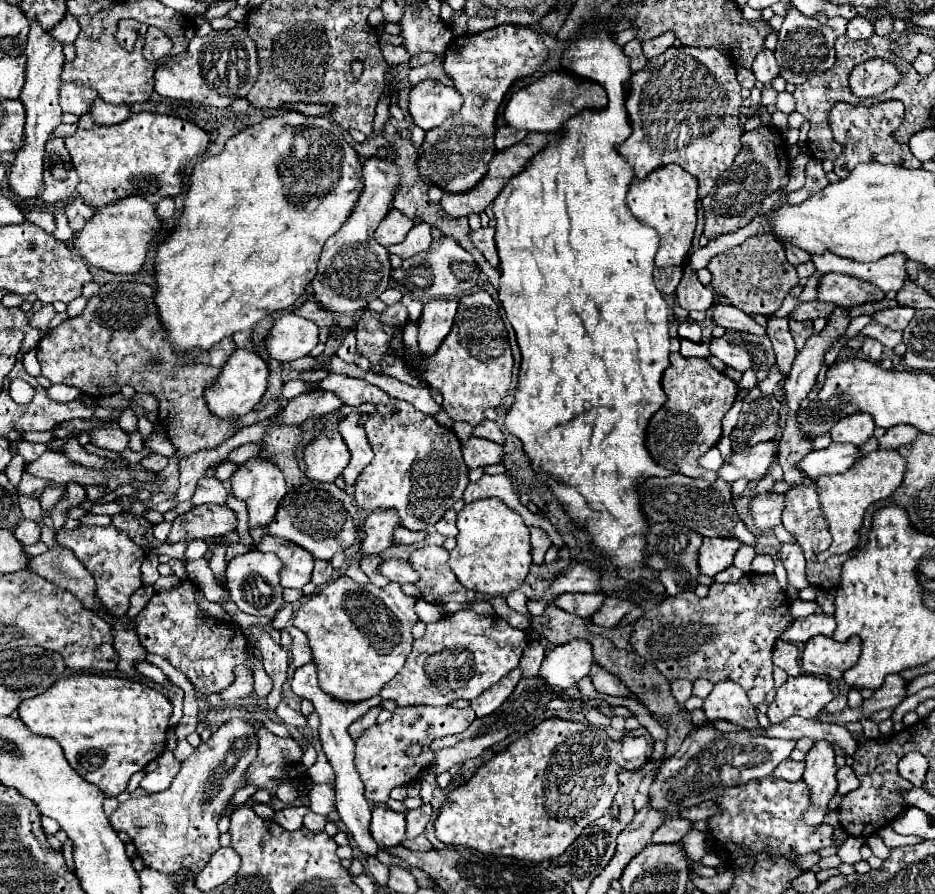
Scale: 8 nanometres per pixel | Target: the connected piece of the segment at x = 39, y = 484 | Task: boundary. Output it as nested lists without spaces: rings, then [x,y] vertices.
[[[27,472],[23,474],[19,486],[17,486],[17,492],[23,494],[23,496],[31,496],[31,498],[39,498],[41,492],[47,488],[47,484],[51,484],[49,480],[43,480],[43,478],[35,478],[35,476],[29,476]]]

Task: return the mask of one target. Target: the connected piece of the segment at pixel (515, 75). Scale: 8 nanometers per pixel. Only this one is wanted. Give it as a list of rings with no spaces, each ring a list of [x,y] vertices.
[[[501,24],[479,34],[467,32],[467,36],[457,36],[443,56],[443,68],[465,102],[461,112],[425,134],[417,158],[419,176],[451,194],[463,194],[475,188],[487,174],[487,164],[495,154],[495,120],[505,94],[519,78],[533,76],[547,56],[549,48],[543,38],[523,26]]]

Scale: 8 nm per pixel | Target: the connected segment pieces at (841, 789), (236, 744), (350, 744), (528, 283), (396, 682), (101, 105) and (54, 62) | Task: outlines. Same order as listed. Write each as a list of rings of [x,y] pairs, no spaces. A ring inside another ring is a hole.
[[[843,766],[837,770],[837,780],[839,780],[839,786],[837,786],[837,794],[849,794],[851,790],[859,788],[859,780],[855,776],[855,772],[851,770],[851,766]]]
[[[241,718],[227,720],[181,764],[179,774],[167,790],[119,804],[109,822],[115,832],[123,830],[131,836],[137,856],[147,868],[163,874],[191,870],[197,876],[219,848],[217,822],[225,814],[233,794],[245,786],[243,772],[247,772],[255,756],[255,726]]]
[[[305,664],[301,668],[295,670],[295,676],[291,680],[291,688],[297,696],[309,700],[313,706],[315,706],[315,712],[319,714],[321,718],[321,728],[319,728],[319,740],[321,740],[321,746],[323,746],[323,752],[329,760],[329,764],[333,766],[333,772],[335,772],[335,794],[337,794],[337,812],[339,812],[339,820],[345,824],[345,828],[351,832],[351,836],[355,838],[359,850],[367,856],[375,856],[379,846],[375,844],[375,840],[371,840],[371,830],[369,830],[369,822],[371,822],[371,804],[367,802],[367,798],[363,796],[363,782],[359,780],[359,774],[355,770],[355,764],[353,764],[353,756],[355,756],[355,742],[353,738],[349,736],[347,728],[357,720],[361,718],[363,714],[367,714],[369,708],[377,706],[381,702],[379,696],[375,698],[369,698],[369,700],[363,700],[359,704],[341,704],[341,700],[335,700],[331,696],[327,696],[319,684],[317,684],[317,676],[315,676],[315,664]]]
[[[593,26],[593,30],[587,28],[587,30],[581,32],[581,36],[577,40],[573,40],[573,44],[569,46],[569,50],[563,56],[563,66],[575,76],[583,76],[587,80],[601,84],[609,94],[609,104],[603,110],[583,110],[581,114],[567,120],[559,142],[543,148],[543,152],[539,152],[535,156],[535,160],[529,162],[529,166],[523,170],[521,176],[517,174],[515,178],[511,178],[507,182],[507,186],[501,190],[501,194],[491,204],[493,214],[497,218],[495,242],[497,242],[497,250],[499,250],[499,258],[501,258],[499,300],[501,300],[503,308],[507,312],[507,318],[509,318],[513,330],[515,330],[517,344],[519,344],[521,356],[523,356],[519,378],[517,378],[515,402],[511,404],[511,408],[505,416],[505,428],[507,428],[507,432],[511,432],[513,436],[517,436],[523,442],[525,456],[527,456],[531,468],[535,470],[537,480],[541,484],[549,486],[549,490],[559,500],[559,504],[563,506],[563,510],[571,518],[571,522],[577,528],[581,528],[589,534],[593,548],[599,554],[603,554],[605,558],[609,558],[609,562],[613,564],[613,568],[617,570],[617,574],[621,578],[625,578],[627,582],[633,582],[633,584],[641,584],[643,580],[657,580],[657,572],[653,568],[649,568],[647,562],[645,562],[645,558],[647,558],[645,536],[649,532],[649,528],[647,528],[647,518],[639,512],[639,480],[669,474],[665,468],[659,468],[659,464],[655,464],[651,460],[651,456],[647,456],[647,448],[643,444],[643,436],[647,432],[647,420],[667,402],[667,394],[663,392],[663,386],[661,386],[661,376],[663,376],[663,372],[669,364],[669,326],[667,326],[669,320],[667,320],[665,300],[653,284],[653,270],[655,270],[653,256],[659,248],[659,236],[653,228],[639,224],[639,220],[635,220],[635,216],[631,216],[631,212],[627,212],[625,194],[627,194],[627,188],[633,180],[633,168],[627,164],[627,160],[623,160],[623,156],[615,148],[621,140],[627,140],[627,136],[631,132],[629,118],[627,118],[627,112],[625,112],[625,90],[627,90],[625,86],[631,78],[627,56],[613,42],[613,36],[607,32],[607,26],[599,26],[599,28]]]
[[[473,610],[449,614],[439,622],[427,624],[425,636],[413,642],[413,650],[407,654],[405,666],[393,680],[389,680],[383,686],[379,696],[383,700],[393,700],[397,706],[445,706],[457,698],[473,700],[479,694],[483,694],[491,684],[507,676],[519,664],[519,658],[527,648],[527,644],[529,644],[527,634],[523,630],[511,628],[499,616],[479,616]]]
[[[95,98],[93,106],[91,106],[91,120],[99,126],[111,126],[111,124],[121,124],[129,118],[129,108],[125,104],[119,104],[119,106],[113,106],[113,104],[107,104],[103,102],[101,98]]]
[[[31,22],[31,32],[27,40],[27,74],[25,86],[21,90],[21,100],[25,104],[25,128],[23,128],[23,148],[15,152],[15,160],[9,172],[11,192],[19,196],[21,202],[39,198],[43,192],[43,154],[45,144],[51,138],[53,130],[61,124],[61,106],[59,106],[59,86],[61,86],[61,68],[63,68],[63,46],[57,40],[51,40],[51,34],[45,32],[37,22]]]

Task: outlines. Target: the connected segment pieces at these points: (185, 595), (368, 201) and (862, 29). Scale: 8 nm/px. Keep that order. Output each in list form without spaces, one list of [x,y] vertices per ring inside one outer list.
[[[181,582],[169,592],[155,594],[149,604],[137,616],[139,642],[147,652],[159,654],[169,660],[171,666],[181,670],[189,682],[203,694],[219,692],[233,684],[233,668],[239,664],[253,666],[255,656],[247,654],[247,638],[239,626],[221,624],[211,618],[203,618],[195,602],[193,582]]]
[[[369,158],[363,166],[363,194],[359,198],[359,204],[355,212],[351,214],[351,220],[345,222],[345,226],[333,234],[319,256],[317,274],[311,282],[315,300],[321,308],[329,312],[357,312],[363,310],[371,300],[379,298],[381,292],[389,288],[391,280],[391,264],[387,250],[375,242],[373,232],[377,230],[379,222],[387,216],[391,208],[391,200],[397,192],[399,172],[397,166],[391,162],[391,158]]]
[[[855,16],[853,20],[849,20],[847,32],[845,32],[845,36],[847,36],[849,40],[865,40],[865,38],[869,38],[871,34],[873,34],[873,24],[871,24],[869,20],[865,20],[865,18],[861,18],[861,16]]]

